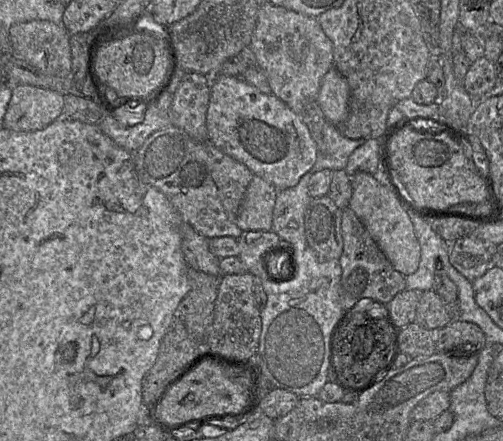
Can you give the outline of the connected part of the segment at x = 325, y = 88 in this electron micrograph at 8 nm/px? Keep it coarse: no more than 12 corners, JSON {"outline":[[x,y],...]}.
{"outline":[[331,67],[316,97],[327,122],[349,116],[350,88]]}

